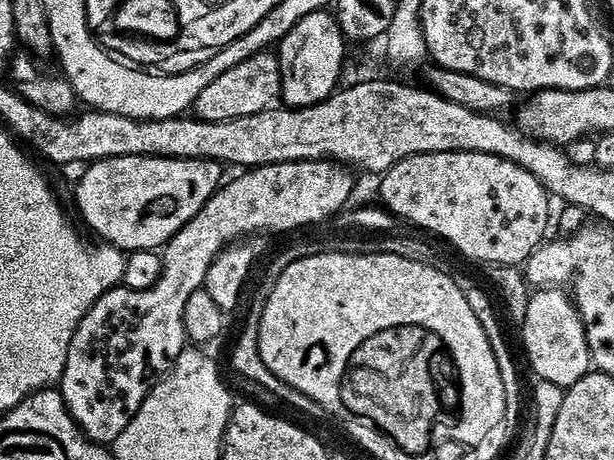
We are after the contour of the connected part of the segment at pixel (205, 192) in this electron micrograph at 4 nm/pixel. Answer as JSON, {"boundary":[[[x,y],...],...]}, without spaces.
{"boundary":[[[105,158],[94,162],[77,186],[77,206],[85,222],[98,234],[98,239],[116,246],[122,252],[129,250],[157,250],[168,244],[176,234],[203,209],[222,185],[222,163],[182,158]]]}

